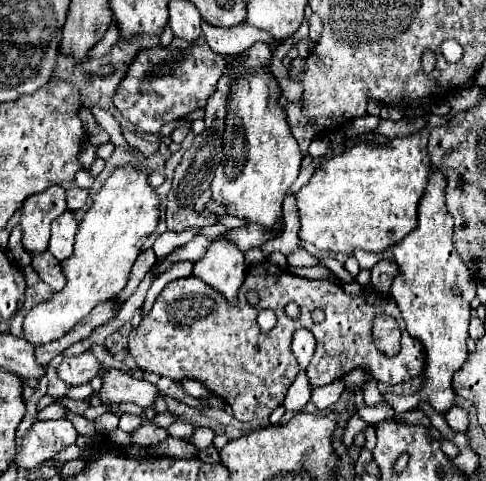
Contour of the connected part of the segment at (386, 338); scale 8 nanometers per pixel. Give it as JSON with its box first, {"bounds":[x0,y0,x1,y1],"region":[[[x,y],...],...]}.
{"bounds":[373,314,400,356],"region":[[[379,314],[373,320],[373,342],[381,352],[385,352],[387,356],[397,354],[397,350],[400,350],[400,339],[399,326],[391,316]]]}

